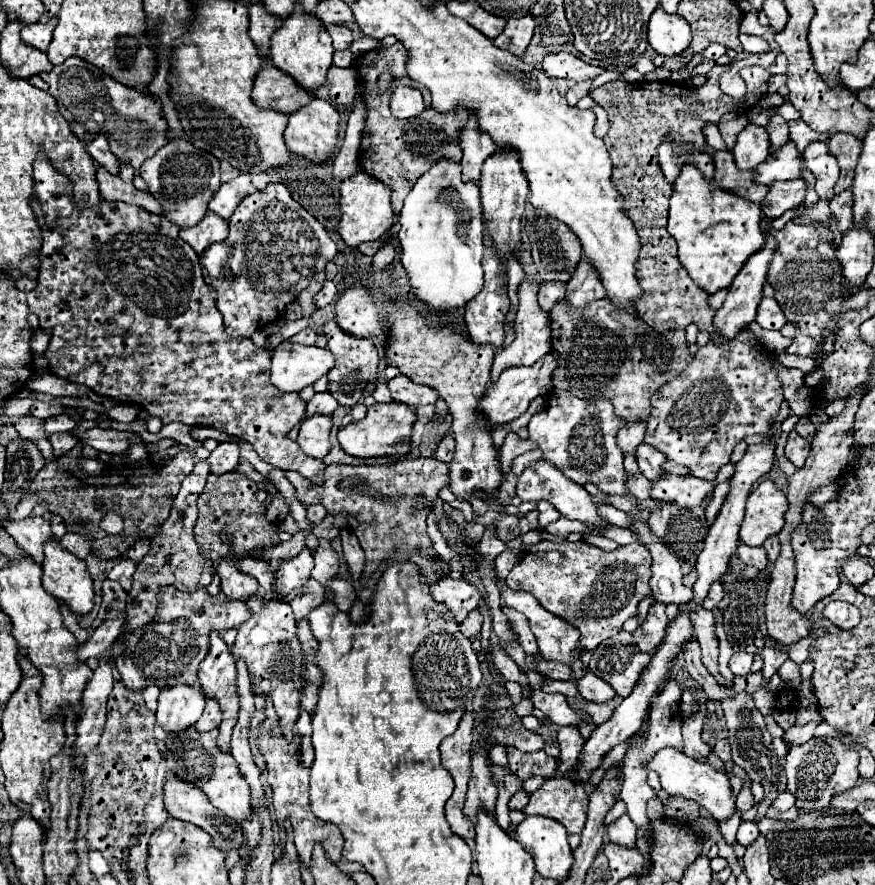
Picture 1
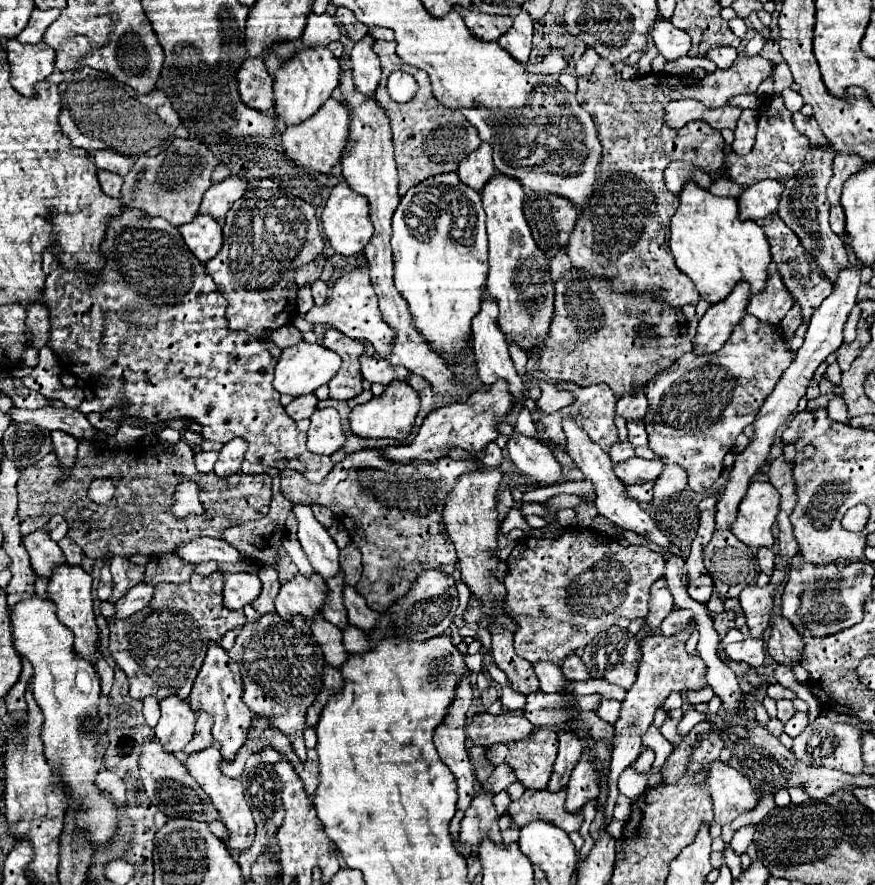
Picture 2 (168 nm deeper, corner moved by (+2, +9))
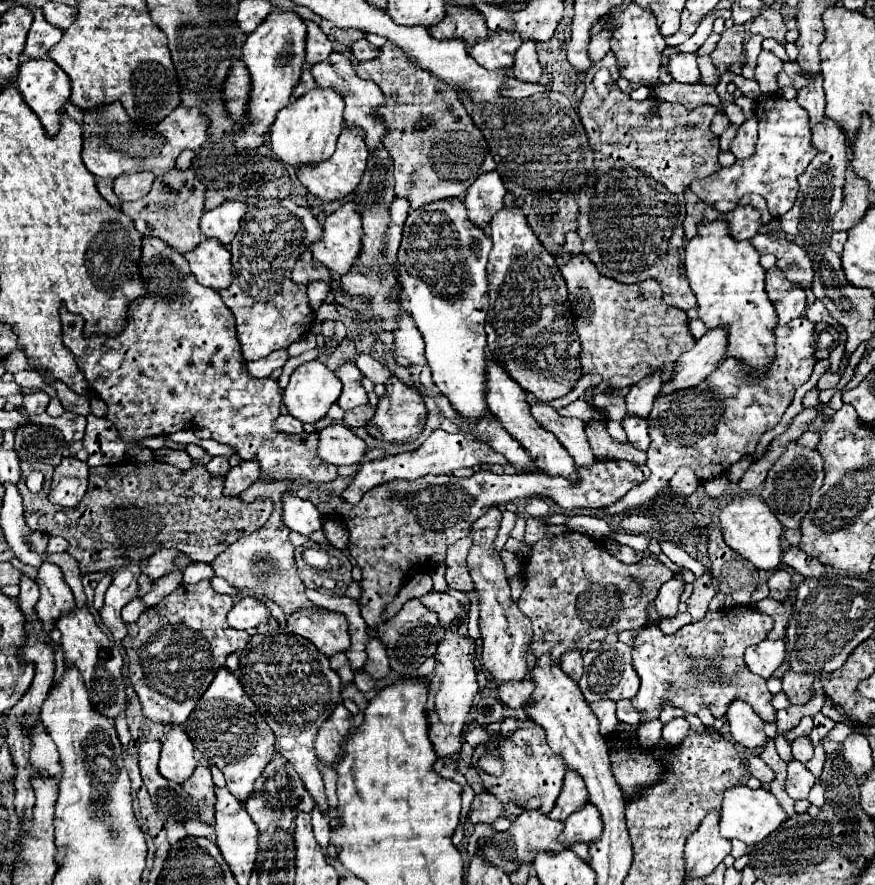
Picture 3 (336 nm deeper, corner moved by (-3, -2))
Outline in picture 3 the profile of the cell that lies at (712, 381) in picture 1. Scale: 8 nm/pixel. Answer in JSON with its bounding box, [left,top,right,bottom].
[604,318,818,514]

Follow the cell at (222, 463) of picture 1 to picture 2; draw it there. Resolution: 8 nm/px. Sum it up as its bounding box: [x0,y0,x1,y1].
[215,439,247,477]

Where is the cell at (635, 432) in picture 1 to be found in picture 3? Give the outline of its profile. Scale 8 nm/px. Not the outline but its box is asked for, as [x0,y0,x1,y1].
[626,372,662,418]

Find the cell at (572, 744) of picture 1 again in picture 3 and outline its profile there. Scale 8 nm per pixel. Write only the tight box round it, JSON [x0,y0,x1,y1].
[548,770,588,822]

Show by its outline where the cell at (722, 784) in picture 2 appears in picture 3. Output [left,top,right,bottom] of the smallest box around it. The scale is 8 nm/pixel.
[720,786,786,846]

